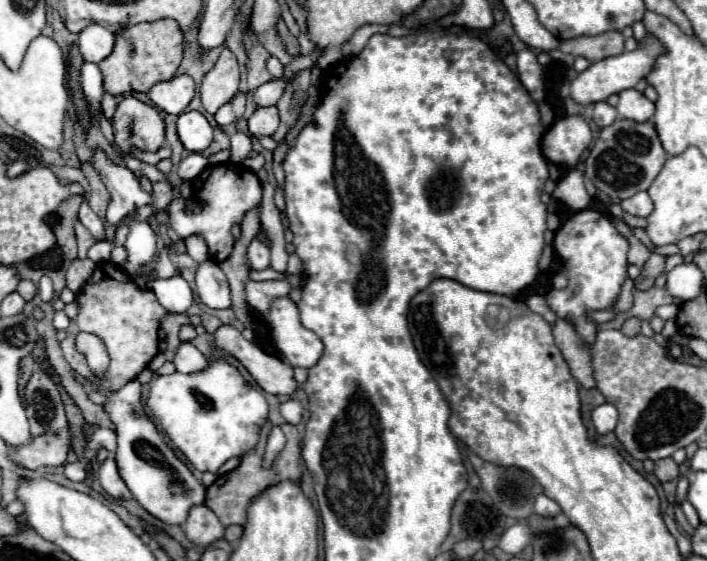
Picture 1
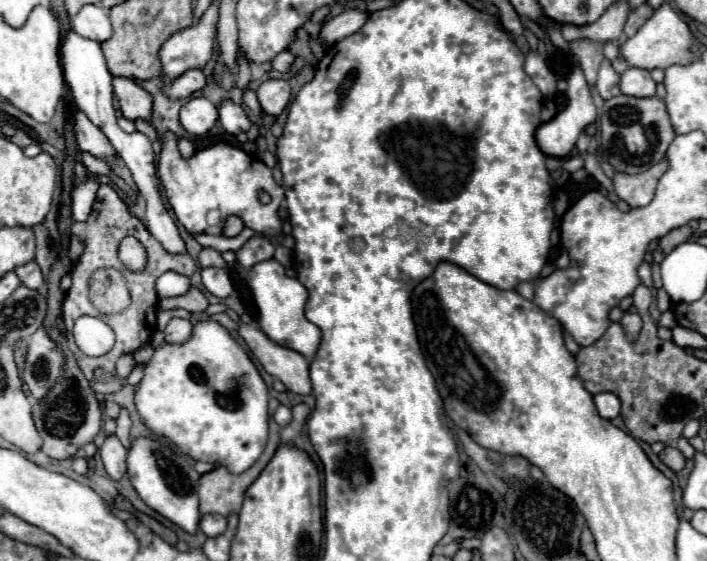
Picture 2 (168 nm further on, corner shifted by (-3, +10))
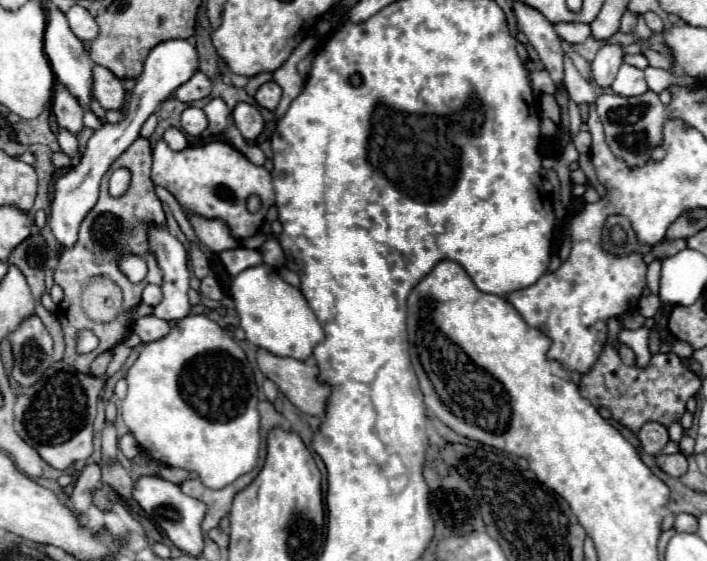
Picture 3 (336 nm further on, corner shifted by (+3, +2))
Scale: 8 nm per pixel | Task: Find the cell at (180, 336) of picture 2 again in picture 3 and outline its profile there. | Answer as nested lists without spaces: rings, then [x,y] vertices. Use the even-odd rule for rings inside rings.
[[[150,314],[150,316],[138,318],[132,330],[142,338],[142,342],[152,342],[152,340],[160,340],[162,336],[166,336],[166,332],[170,332],[170,326],[166,320],[160,320],[154,314]]]

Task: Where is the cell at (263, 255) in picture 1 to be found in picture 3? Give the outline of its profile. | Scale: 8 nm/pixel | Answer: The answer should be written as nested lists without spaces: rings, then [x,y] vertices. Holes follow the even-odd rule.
[[[234,248],[234,250],[224,250],[220,252],[220,260],[224,264],[224,268],[228,270],[230,276],[236,276],[238,272],[250,268],[250,266],[258,266],[262,264],[262,256],[258,250],[250,250],[250,248]]]

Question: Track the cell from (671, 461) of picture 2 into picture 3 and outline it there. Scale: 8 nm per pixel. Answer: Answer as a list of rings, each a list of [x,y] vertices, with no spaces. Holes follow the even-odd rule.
[[[678,452],[678,454],[658,454],[656,462],[666,474],[670,474],[674,478],[682,476],[688,470],[688,460],[682,452]]]

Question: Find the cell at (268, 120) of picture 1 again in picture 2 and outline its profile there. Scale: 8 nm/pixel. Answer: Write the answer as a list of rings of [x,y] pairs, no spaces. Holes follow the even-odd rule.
[[[270,78],[262,82],[256,94],[258,94],[262,110],[270,116],[278,116],[290,102],[290,86],[288,86],[288,80],[284,78],[280,80]]]

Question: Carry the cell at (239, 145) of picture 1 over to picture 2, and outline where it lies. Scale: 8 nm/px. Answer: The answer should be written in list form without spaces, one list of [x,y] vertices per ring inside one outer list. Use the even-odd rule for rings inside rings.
[[[224,100],[218,112],[220,112],[220,122],[222,122],[224,130],[234,136],[240,132],[248,132],[248,128],[252,126],[246,112],[242,110],[242,106],[234,104],[232,100]]]

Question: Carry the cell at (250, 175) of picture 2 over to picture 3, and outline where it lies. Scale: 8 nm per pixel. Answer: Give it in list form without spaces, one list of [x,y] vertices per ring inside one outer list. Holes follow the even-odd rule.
[[[160,140],[154,148],[152,180],[154,184],[160,184],[166,190],[170,190],[184,210],[192,210],[204,218],[218,218],[226,222],[230,234],[236,240],[254,236],[260,224],[264,222],[268,208],[274,204],[270,172],[264,166],[252,164],[244,154],[234,150],[230,144],[218,140],[208,142],[204,146],[186,148],[180,152],[170,150],[170,146],[164,140]],[[252,194],[256,194],[262,202],[258,212],[248,212],[246,208],[246,202]]]

